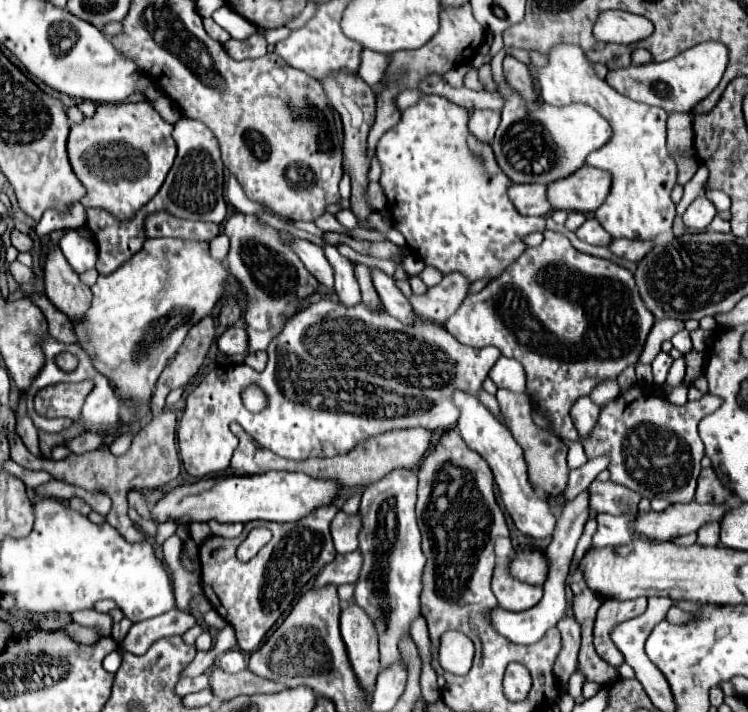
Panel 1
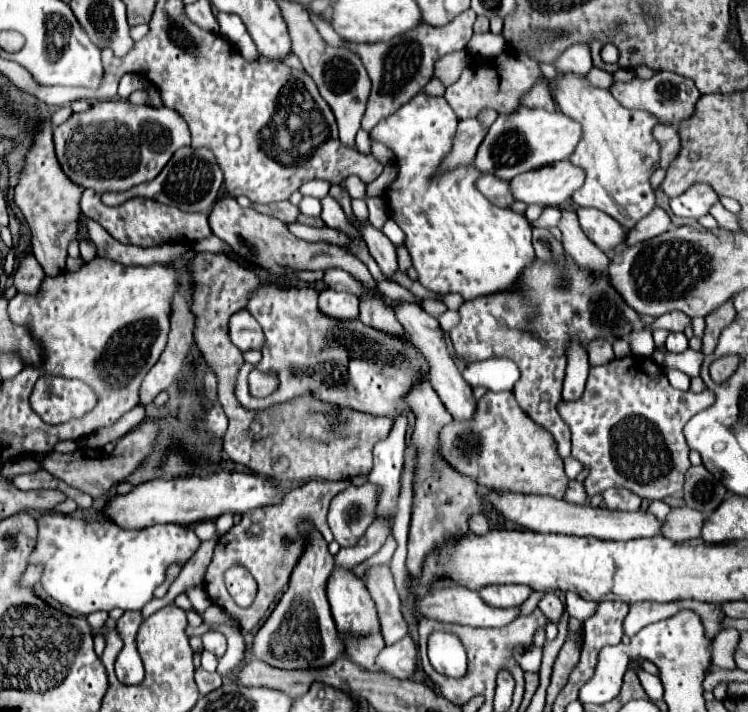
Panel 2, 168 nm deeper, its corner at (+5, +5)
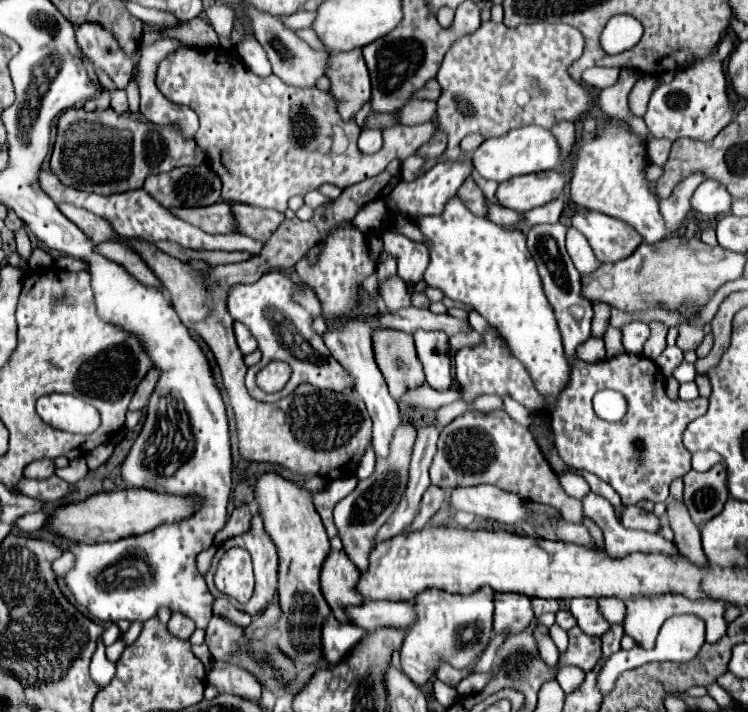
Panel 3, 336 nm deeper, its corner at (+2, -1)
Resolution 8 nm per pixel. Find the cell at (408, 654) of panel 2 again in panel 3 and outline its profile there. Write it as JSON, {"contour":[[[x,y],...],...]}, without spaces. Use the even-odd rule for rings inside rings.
{"contour":[[[480,588],[470,596],[446,594],[442,590],[426,590],[424,594],[418,594],[414,600],[418,610],[416,626],[406,634],[400,648],[402,672],[416,686],[422,686],[430,680],[442,660],[450,662],[454,668],[468,668],[474,664],[492,636],[492,596],[494,592],[490,588]]]}

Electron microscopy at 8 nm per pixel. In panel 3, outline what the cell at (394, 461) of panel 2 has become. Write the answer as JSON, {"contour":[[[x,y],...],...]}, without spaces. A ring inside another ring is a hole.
{"contour":[[[348,318],[348,322],[336,322],[336,326],[330,326],[324,334],[324,344],[328,346],[328,350],[332,352],[332,356],[356,378],[354,390],[356,394],[364,400],[372,420],[374,420],[374,452],[378,458],[388,458],[390,454],[390,440],[394,436],[394,432],[400,428],[402,424],[402,414],[398,408],[398,402],[388,394],[388,386],[374,362],[374,354],[372,354],[372,328],[356,318]]]}

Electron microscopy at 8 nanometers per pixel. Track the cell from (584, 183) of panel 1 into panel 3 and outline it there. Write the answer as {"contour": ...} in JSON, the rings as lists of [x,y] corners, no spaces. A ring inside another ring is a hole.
{"contour":[[[558,170],[526,174],[502,182],[496,190],[496,198],[502,206],[516,212],[528,212],[536,206],[544,206],[562,194],[566,178]]]}

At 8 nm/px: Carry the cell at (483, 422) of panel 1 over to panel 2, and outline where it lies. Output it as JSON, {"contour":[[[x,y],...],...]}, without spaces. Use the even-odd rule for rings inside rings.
{"contour":[[[401,302],[401,308],[397,308],[397,318],[401,320],[405,332],[409,334],[413,346],[425,356],[427,364],[429,364],[429,382],[433,386],[433,390],[439,394],[441,402],[445,404],[445,408],[449,410],[449,414],[453,418],[471,418],[477,406],[477,400],[473,398],[471,386],[463,380],[459,368],[455,366],[455,360],[447,348],[447,340],[445,334],[441,332],[441,326],[437,324],[437,318],[429,316],[421,306],[417,304],[409,304],[409,302]]]}

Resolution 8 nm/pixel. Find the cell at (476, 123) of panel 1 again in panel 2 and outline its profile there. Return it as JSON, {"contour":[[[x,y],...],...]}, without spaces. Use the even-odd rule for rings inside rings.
{"contour":[[[477,118],[473,120],[461,120],[457,126],[457,132],[453,136],[453,148],[443,158],[443,168],[457,168],[457,166],[469,166],[473,164],[475,152],[485,138],[485,128],[479,124]]]}

